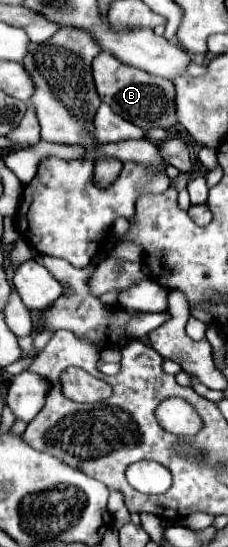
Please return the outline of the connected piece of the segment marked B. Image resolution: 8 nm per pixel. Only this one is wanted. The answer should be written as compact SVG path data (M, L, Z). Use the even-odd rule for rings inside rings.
M100 51L100 55L96 55L96 59L92 61L92 77L100 99L108 103L112 111L116 111L126 121L138 127L162 127L162 129L170 129L176 123L172 81L164 77L154 77L142 69L124 65L106 51Z

